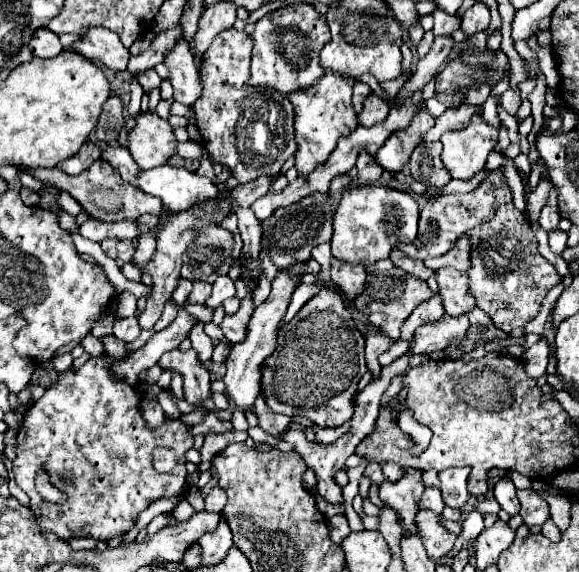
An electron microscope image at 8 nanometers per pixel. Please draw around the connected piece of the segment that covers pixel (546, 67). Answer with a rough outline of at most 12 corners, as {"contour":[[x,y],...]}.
{"contour":[[551,45],[539,47],[539,67],[547,87],[557,89],[559,75]]}

